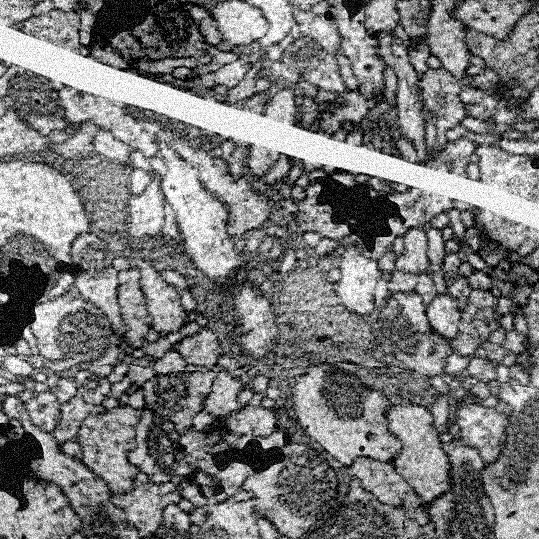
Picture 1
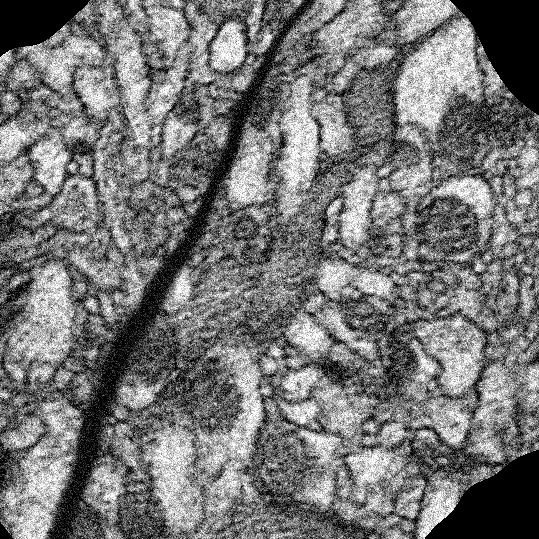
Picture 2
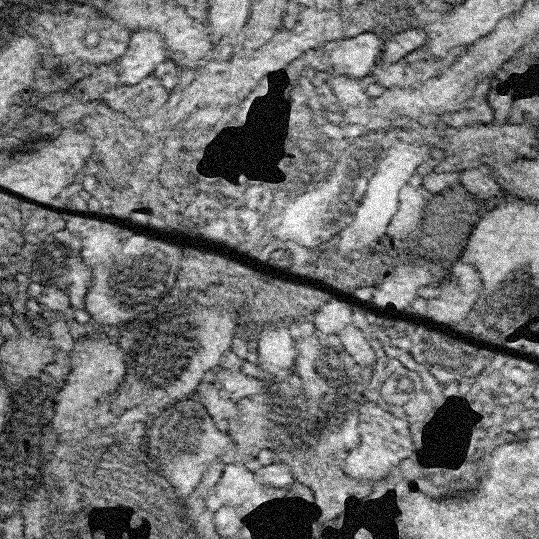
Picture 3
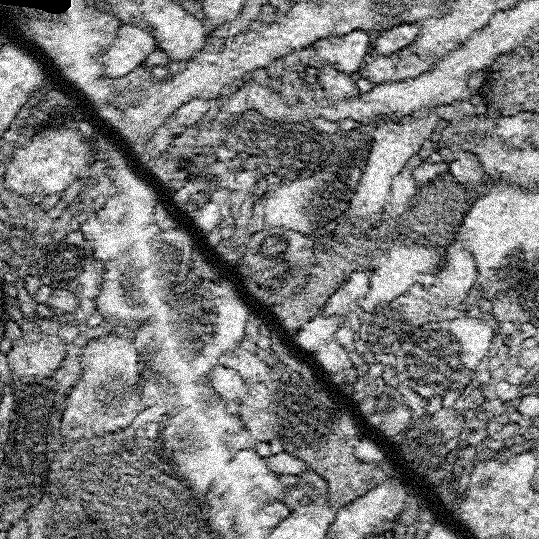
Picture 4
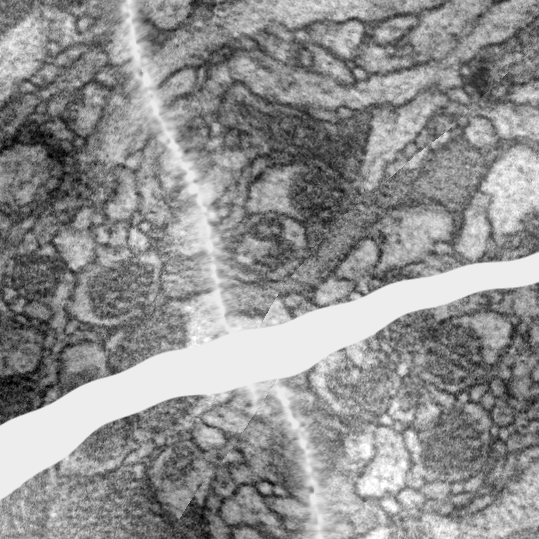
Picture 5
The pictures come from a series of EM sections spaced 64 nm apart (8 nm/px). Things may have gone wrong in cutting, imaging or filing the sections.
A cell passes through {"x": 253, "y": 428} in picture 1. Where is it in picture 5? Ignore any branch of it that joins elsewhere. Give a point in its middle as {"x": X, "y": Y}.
{"x": 233, "y": 421}

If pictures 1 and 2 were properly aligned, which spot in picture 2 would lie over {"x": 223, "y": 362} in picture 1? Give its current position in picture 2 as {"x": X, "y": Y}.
{"x": 324, "y": 301}

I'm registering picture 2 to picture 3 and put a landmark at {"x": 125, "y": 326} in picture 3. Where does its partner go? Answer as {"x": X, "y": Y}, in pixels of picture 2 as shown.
{"x": 162, "y": 397}

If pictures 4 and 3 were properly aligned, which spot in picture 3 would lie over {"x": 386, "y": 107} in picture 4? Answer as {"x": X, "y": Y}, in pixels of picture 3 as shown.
{"x": 394, "y": 113}

